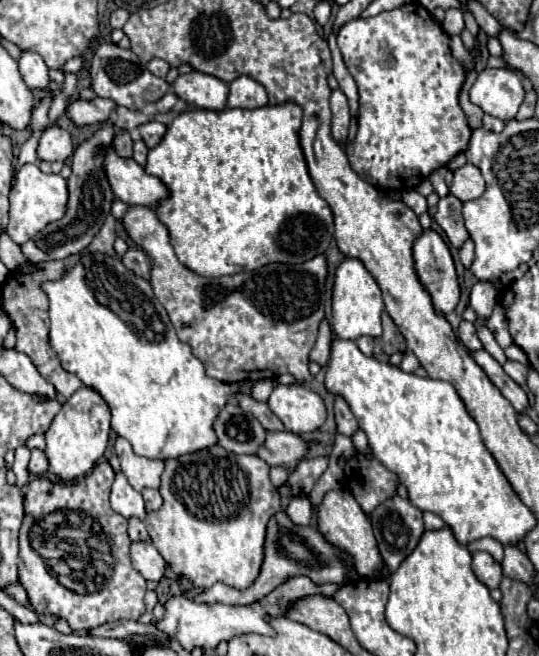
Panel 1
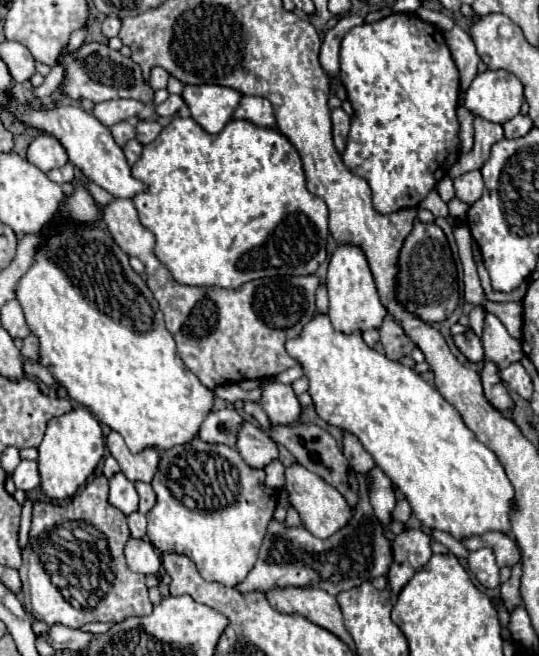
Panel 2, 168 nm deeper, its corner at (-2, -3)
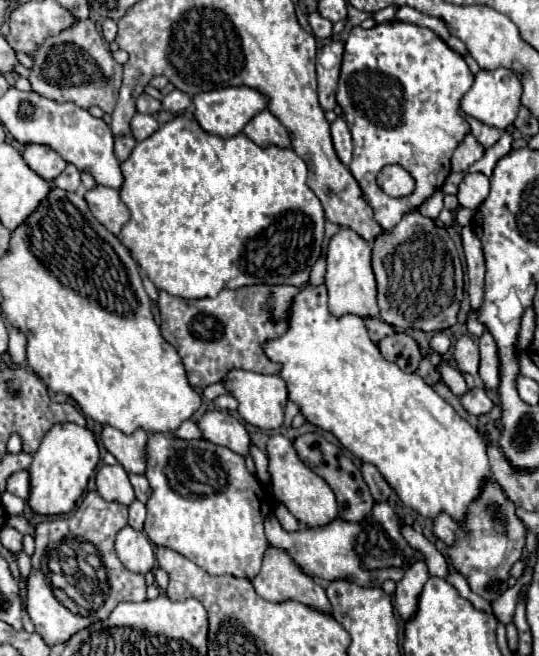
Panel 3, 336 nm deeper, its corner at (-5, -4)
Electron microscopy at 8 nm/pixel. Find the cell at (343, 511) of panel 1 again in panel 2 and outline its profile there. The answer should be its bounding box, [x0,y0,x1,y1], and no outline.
[285,463,351,539]

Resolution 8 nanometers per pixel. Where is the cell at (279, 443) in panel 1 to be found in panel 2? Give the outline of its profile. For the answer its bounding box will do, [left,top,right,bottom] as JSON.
[235,423,277,469]

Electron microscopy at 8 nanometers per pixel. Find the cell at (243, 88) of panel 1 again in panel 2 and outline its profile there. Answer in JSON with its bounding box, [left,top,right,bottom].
[235,95,275,127]

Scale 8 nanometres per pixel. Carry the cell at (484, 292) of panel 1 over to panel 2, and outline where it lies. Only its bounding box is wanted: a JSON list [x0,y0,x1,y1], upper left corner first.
[481,313,523,369]

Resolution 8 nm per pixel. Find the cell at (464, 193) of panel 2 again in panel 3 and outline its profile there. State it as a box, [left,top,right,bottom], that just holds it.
[458,172,490,210]

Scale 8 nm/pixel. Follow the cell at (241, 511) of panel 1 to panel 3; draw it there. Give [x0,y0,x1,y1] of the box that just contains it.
[144,434,268,580]

